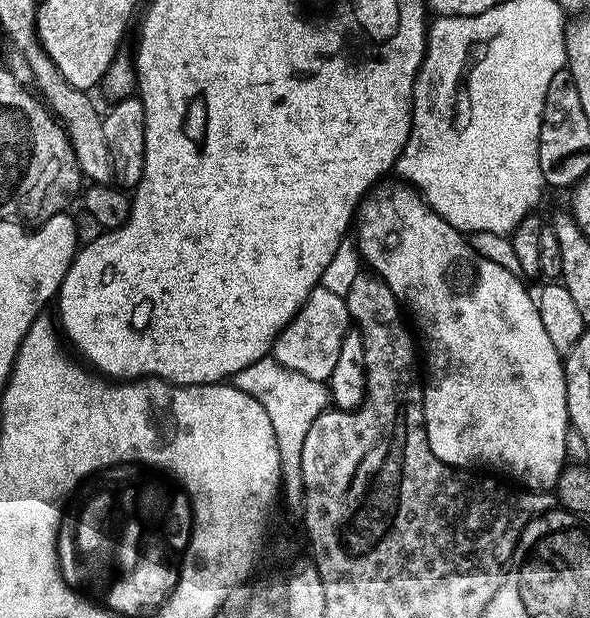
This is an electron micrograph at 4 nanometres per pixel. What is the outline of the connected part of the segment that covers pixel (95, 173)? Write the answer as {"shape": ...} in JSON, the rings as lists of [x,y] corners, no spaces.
{"shape":[[[44,65],[42,69],[30,67],[32,83],[42,90],[41,98],[45,106],[52,112],[53,118],[57,120],[66,138],[70,142],[70,149],[75,164],[78,165],[81,173],[91,184],[109,184],[110,175],[115,174],[114,162],[110,157],[110,150],[104,141],[102,129],[102,115],[94,108],[94,103],[87,92],[77,91],[72,85],[64,81],[61,73],[54,65]]]}

